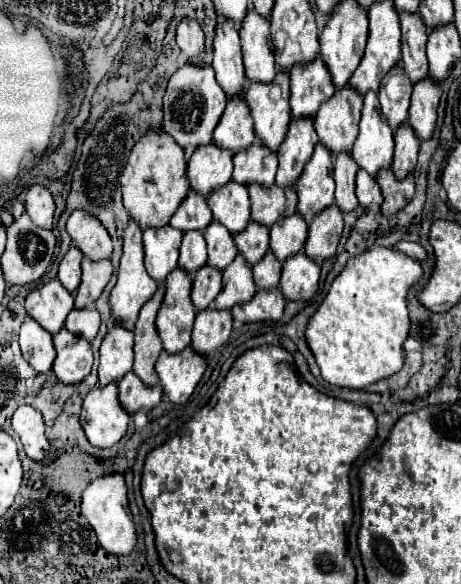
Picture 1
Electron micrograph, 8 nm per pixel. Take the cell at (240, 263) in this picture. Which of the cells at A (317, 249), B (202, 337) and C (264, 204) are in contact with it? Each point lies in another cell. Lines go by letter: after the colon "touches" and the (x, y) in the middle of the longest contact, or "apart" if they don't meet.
A: apart
B: touches (220, 308)
C: apart

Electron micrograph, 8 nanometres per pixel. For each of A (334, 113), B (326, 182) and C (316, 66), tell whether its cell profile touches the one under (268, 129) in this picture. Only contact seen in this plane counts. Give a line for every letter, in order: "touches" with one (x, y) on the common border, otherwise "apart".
A: apart
B: apart
C: touches (289, 95)

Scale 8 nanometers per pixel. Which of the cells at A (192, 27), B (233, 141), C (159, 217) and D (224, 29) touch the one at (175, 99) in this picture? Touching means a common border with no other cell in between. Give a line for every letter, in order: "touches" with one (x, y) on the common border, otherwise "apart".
A: touches (195, 63)
B: touches (219, 120)
C: touches (172, 137)
D: touches (217, 80)

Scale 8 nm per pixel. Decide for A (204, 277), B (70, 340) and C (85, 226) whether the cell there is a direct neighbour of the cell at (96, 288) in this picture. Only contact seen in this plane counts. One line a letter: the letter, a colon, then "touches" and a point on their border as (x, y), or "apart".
A: apart
B: apart
C: touches (96, 260)

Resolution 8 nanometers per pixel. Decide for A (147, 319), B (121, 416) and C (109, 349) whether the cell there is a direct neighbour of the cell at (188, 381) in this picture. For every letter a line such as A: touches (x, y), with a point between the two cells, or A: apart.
A: touches (155, 367)
B: apart
C: apart

